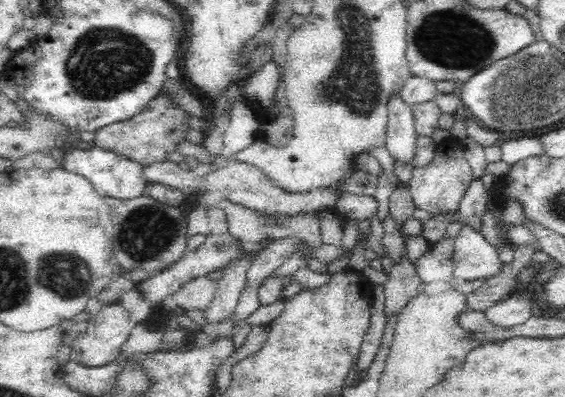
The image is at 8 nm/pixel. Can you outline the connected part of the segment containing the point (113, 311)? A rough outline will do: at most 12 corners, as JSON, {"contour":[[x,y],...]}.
{"contour":[[105,304],[71,344],[71,361],[103,367],[121,358],[137,324]]}

